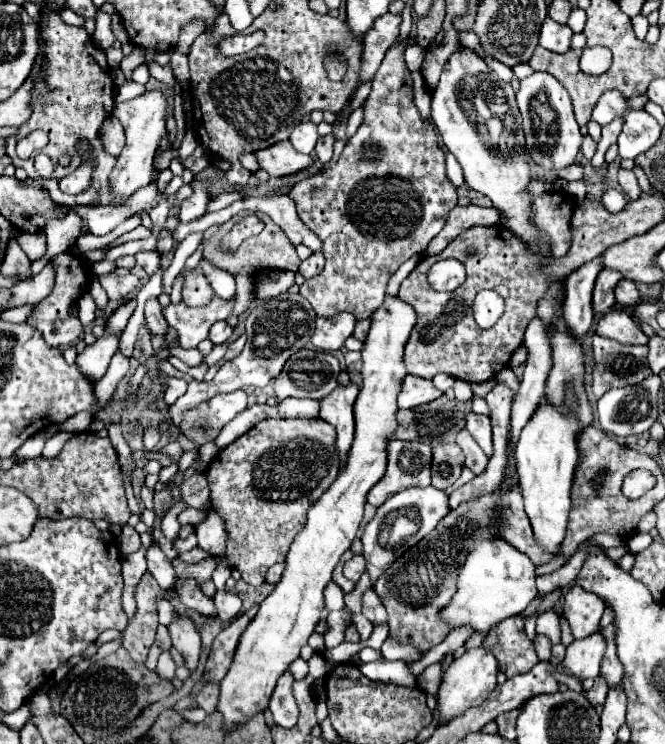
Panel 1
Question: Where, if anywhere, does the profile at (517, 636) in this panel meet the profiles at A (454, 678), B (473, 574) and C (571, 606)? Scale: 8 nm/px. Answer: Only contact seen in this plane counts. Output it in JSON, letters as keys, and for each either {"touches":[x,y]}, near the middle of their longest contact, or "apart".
{"A":{"touches":[493,655]},"B":{"touches":[501,622]},"C":"apart"}

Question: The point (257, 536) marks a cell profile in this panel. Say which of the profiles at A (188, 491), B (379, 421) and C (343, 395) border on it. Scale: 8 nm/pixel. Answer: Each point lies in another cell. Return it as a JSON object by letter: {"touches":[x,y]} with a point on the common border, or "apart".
{"A":{"touches":[209,489]},"B":{"touches":[307,512]},"C":{"touches":[335,440]}}

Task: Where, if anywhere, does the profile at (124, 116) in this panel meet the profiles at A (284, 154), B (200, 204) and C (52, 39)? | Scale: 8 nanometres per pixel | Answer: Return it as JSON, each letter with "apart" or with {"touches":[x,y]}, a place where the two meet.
{"A":"apart","B":"apart","C":{"touches":[109,181]}}

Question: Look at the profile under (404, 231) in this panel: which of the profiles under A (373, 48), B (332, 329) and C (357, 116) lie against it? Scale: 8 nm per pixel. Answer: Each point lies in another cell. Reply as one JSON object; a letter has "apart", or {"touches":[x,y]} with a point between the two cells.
{"A":{"touches":[383,59]},"B":{"touches":[339,313]},"C":{"touches":[361,123]}}

